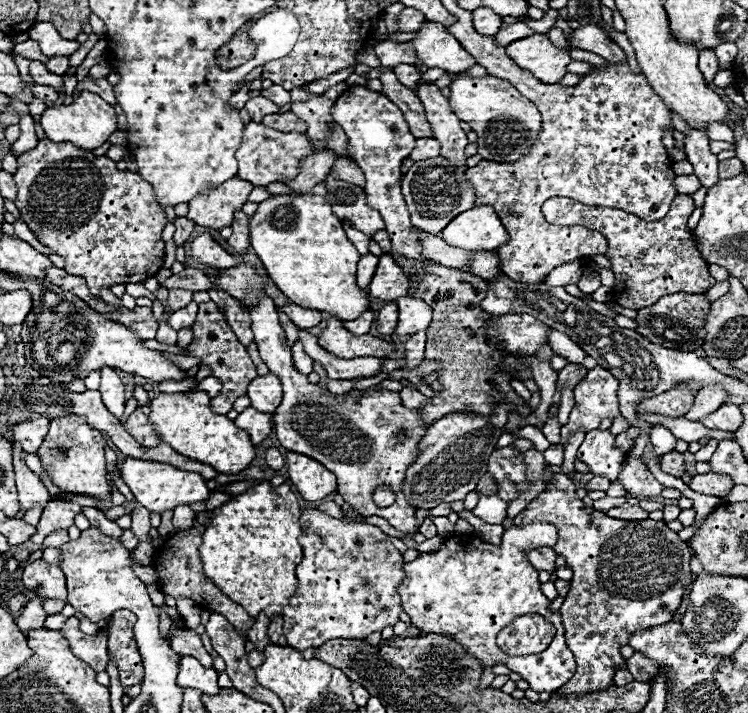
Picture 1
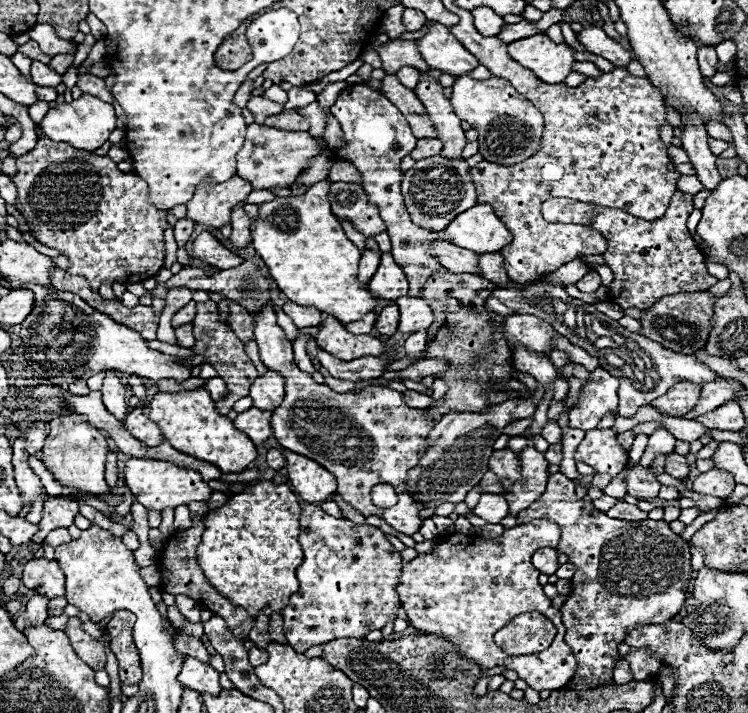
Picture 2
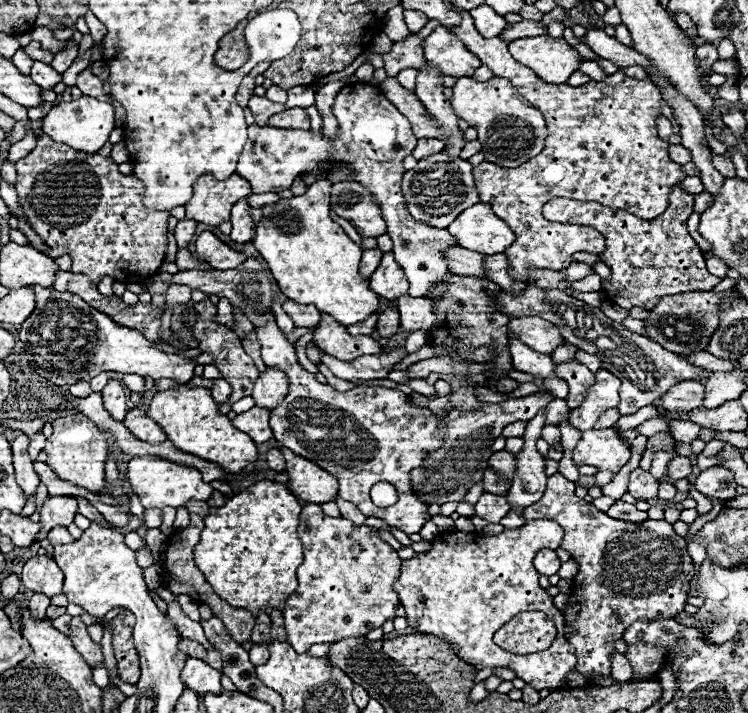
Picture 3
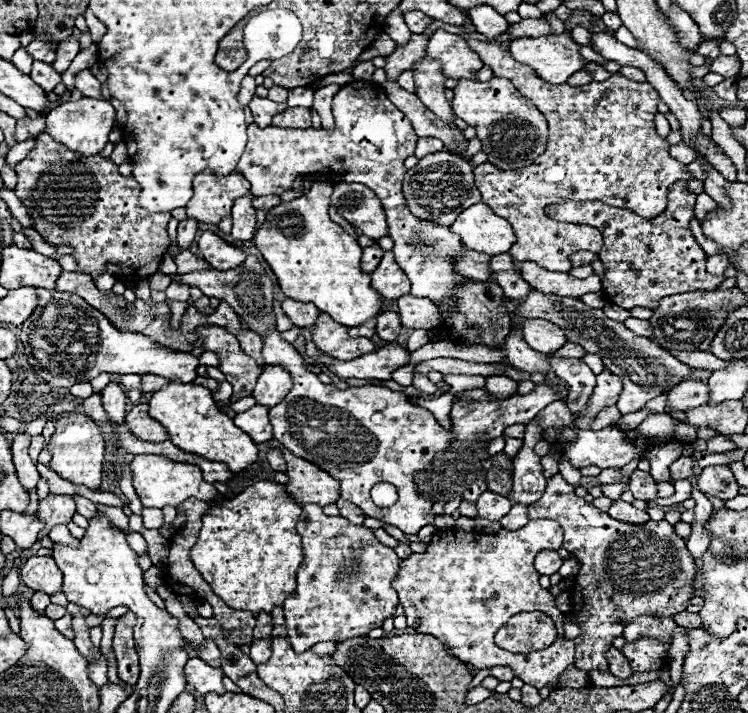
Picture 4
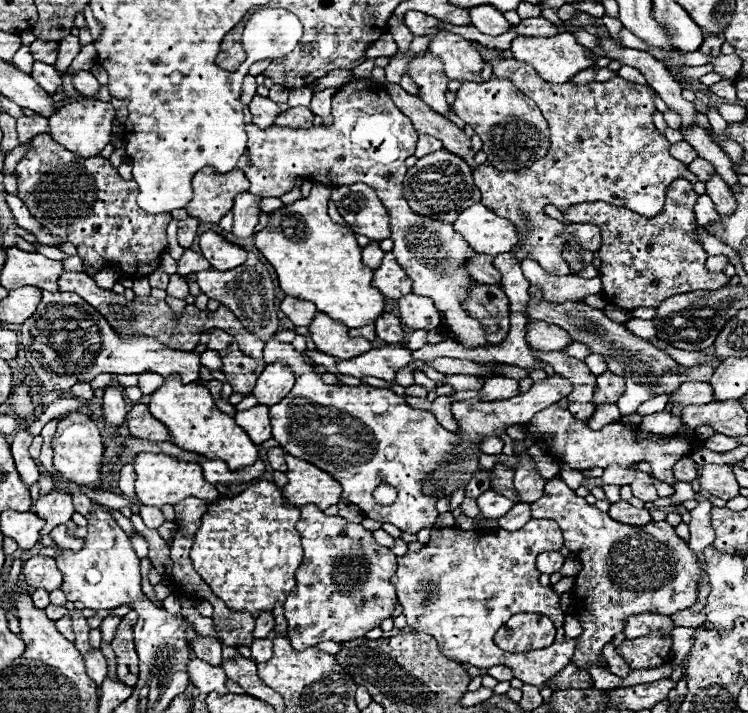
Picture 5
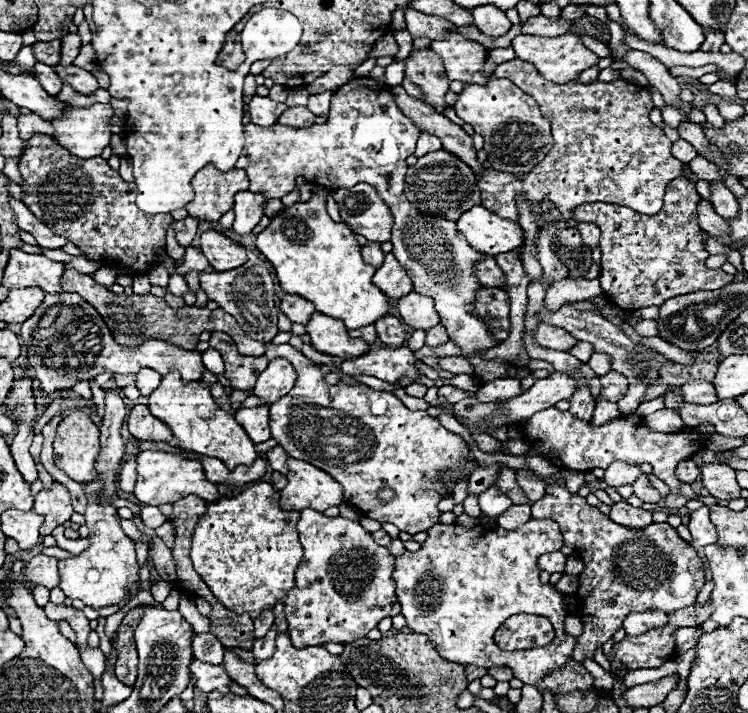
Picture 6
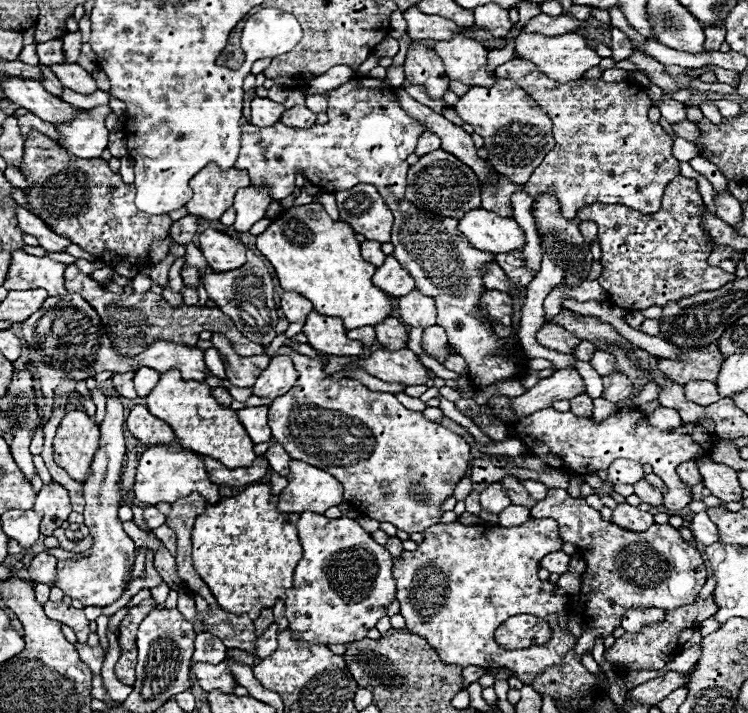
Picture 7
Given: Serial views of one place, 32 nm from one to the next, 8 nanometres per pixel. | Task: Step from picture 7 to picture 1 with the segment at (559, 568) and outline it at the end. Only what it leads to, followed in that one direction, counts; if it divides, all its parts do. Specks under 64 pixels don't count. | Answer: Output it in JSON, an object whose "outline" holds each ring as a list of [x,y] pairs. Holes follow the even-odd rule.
{"outline":[[[540,546],[534,550],[526,550],[526,558],[528,562],[536,568],[536,570],[554,570],[554,560],[556,560],[556,552],[548,546]]]}

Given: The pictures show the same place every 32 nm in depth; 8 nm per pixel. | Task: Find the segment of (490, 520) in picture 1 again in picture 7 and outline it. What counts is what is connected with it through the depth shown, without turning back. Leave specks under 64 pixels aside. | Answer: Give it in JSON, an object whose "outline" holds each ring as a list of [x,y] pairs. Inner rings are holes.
{"outline":[[[494,482],[480,494],[480,506],[490,514],[500,514],[506,506],[510,506],[510,498],[504,492],[504,488],[498,482]]]}

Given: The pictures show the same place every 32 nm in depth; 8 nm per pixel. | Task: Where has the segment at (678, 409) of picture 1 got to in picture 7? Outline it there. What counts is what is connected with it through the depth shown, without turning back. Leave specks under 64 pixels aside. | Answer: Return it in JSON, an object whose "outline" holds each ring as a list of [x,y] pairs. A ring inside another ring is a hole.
{"outline":[[[706,380],[688,382],[684,386],[684,392],[686,392],[686,400],[690,400],[694,404],[700,404],[700,406],[710,406],[710,404],[720,400],[716,386],[712,382],[706,382]]]}

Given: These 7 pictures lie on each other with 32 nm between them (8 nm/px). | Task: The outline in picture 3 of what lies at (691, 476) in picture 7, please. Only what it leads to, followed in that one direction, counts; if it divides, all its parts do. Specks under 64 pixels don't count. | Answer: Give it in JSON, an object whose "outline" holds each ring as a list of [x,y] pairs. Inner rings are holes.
{"outline":[[[674,456],[668,462],[668,476],[674,478],[674,480],[688,478],[690,472],[692,472],[692,466],[690,466],[690,460],[686,456]]]}

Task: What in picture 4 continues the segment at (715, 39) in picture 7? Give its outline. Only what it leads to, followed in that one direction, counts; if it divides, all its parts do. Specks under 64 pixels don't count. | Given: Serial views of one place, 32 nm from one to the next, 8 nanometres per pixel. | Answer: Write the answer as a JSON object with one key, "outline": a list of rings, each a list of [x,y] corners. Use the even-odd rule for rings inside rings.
{"outline":[[[706,40],[706,42],[702,42],[702,44],[696,48],[696,54],[700,54],[700,56],[706,58],[704,66],[710,66],[712,60],[716,60],[716,58],[720,56],[720,52],[718,52],[718,42],[716,42],[716,40]]]}

